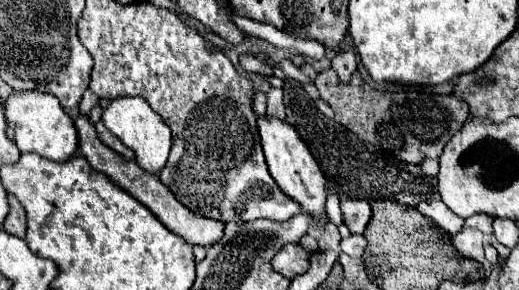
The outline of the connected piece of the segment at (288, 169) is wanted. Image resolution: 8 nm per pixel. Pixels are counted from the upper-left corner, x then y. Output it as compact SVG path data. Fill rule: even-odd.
M260 117L258 119L258 131L262 137L262 149L266 155L266 163L270 169L270 175L278 183L280 189L294 201L302 205L302 211L320 217L324 213L324 203L326 203L326 177L320 171L316 159L312 157L310 149L304 145L296 129L288 125L286 121L278 117Z

